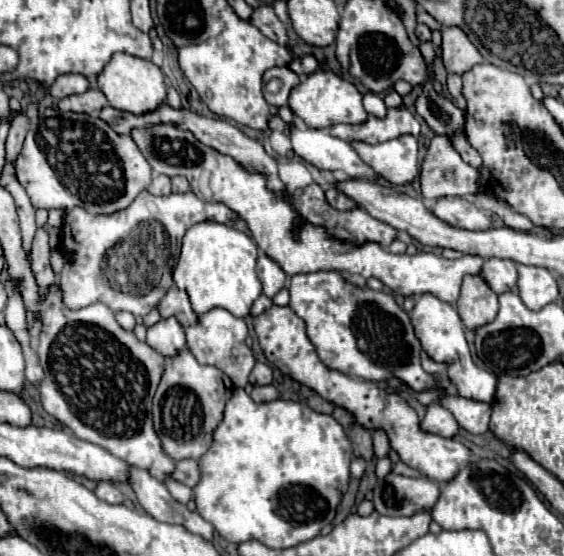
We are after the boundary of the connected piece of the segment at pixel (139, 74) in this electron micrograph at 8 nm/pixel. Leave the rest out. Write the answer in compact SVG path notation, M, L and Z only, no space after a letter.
M116 54L110 64L102 70L98 76L98 88L106 94L108 104L118 110L126 110L132 114L142 114L148 110L154 110L160 102L166 100L166 84L164 74L158 66L154 66L148 60L130 56L130 54Z

